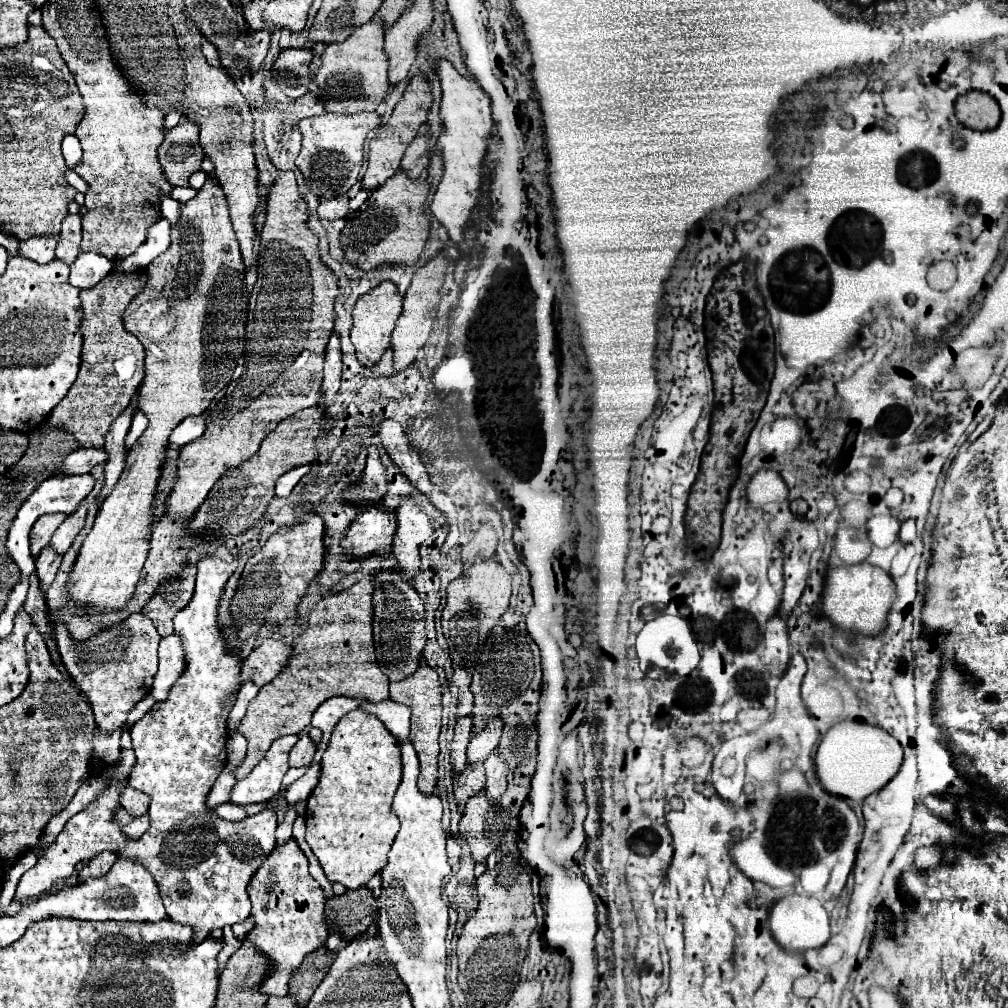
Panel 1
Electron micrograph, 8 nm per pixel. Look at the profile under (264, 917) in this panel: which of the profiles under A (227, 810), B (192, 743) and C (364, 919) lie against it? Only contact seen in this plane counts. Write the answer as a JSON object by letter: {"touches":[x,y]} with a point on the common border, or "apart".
{"A":"apart","B":{"touches":[252,877]},"C":{"touches":[324,917]}}

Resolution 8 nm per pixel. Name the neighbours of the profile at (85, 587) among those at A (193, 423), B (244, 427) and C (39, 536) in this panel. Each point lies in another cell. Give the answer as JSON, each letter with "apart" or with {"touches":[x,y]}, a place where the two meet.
{"A":{"touches":[179,424]},"B":{"touches":[245,327]},"C":"apart"}

